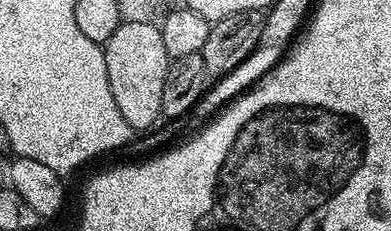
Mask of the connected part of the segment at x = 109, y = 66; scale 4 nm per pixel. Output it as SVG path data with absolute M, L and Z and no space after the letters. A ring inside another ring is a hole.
M146 19L126 20L113 30L113 38L102 45L105 54L105 70L109 74L109 90L113 90L113 102L117 102L117 110L121 110L121 118L132 130L151 128L155 119L161 116L161 90L165 90L165 74L169 57L165 54L165 42L161 42L161 34L153 23L146 24Z

